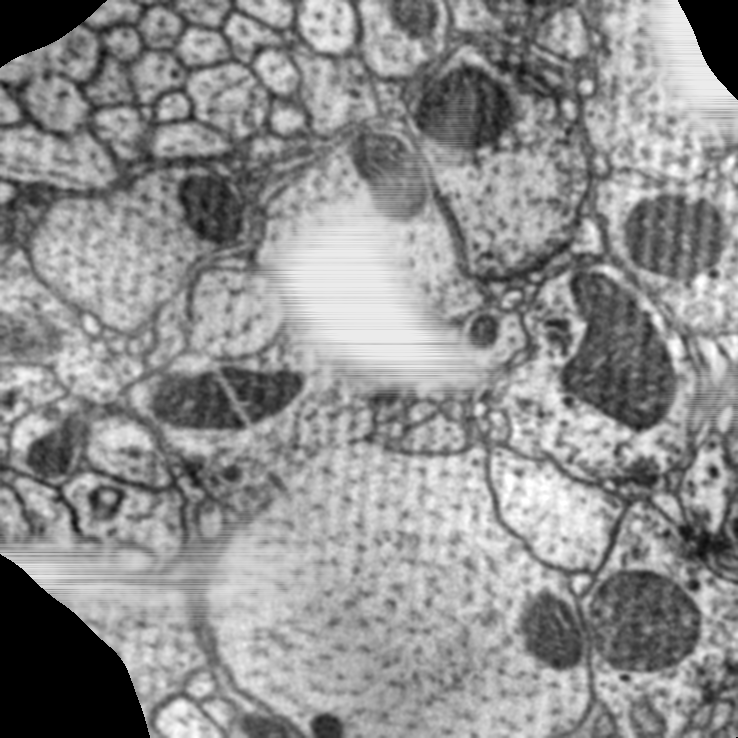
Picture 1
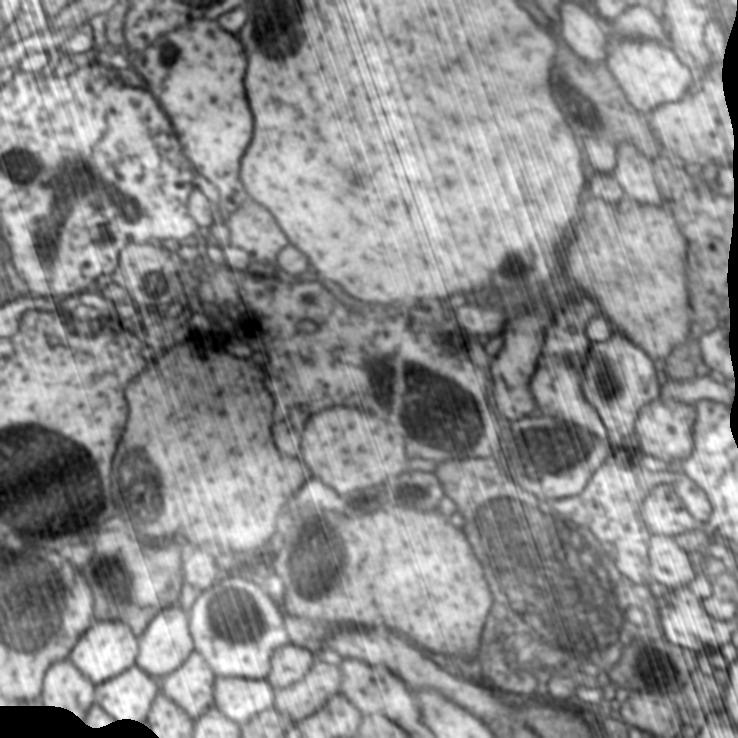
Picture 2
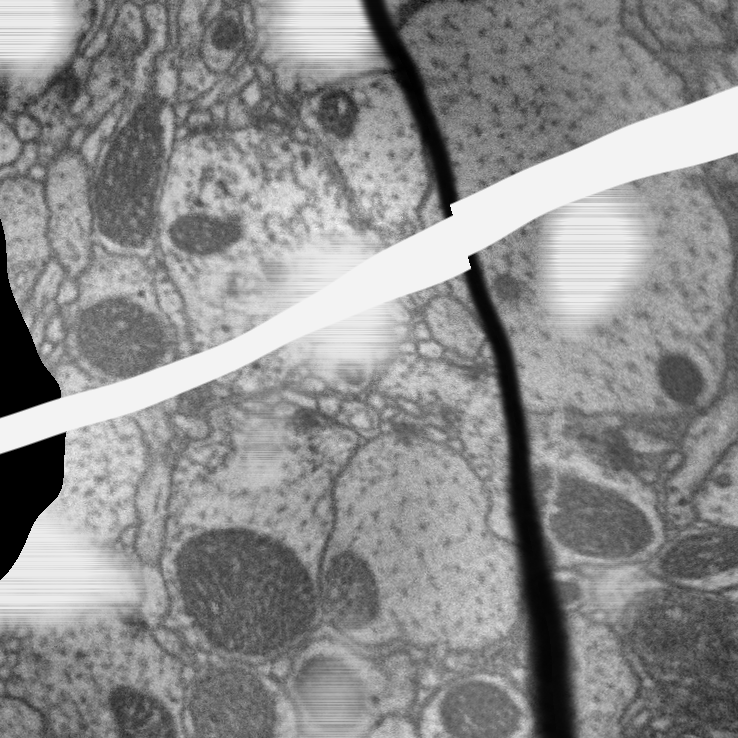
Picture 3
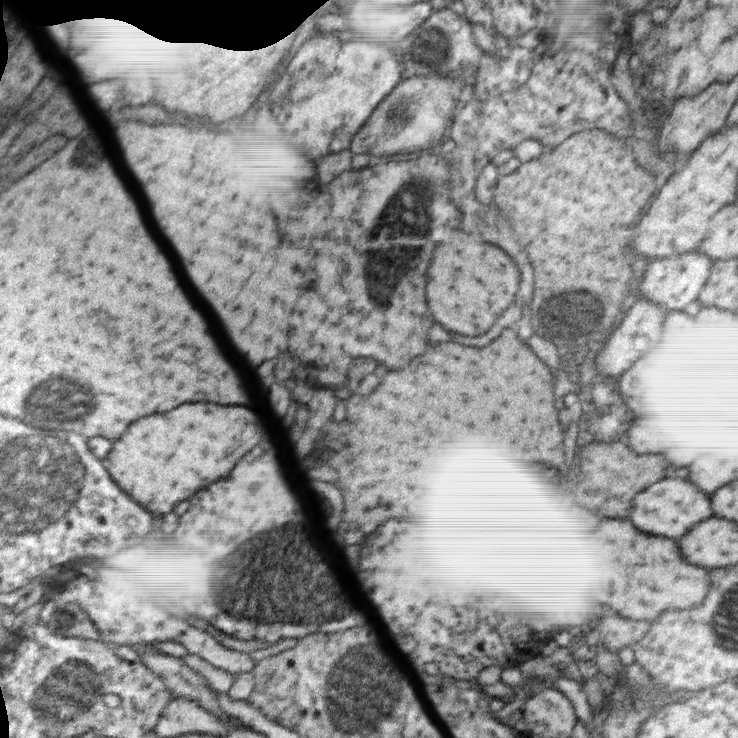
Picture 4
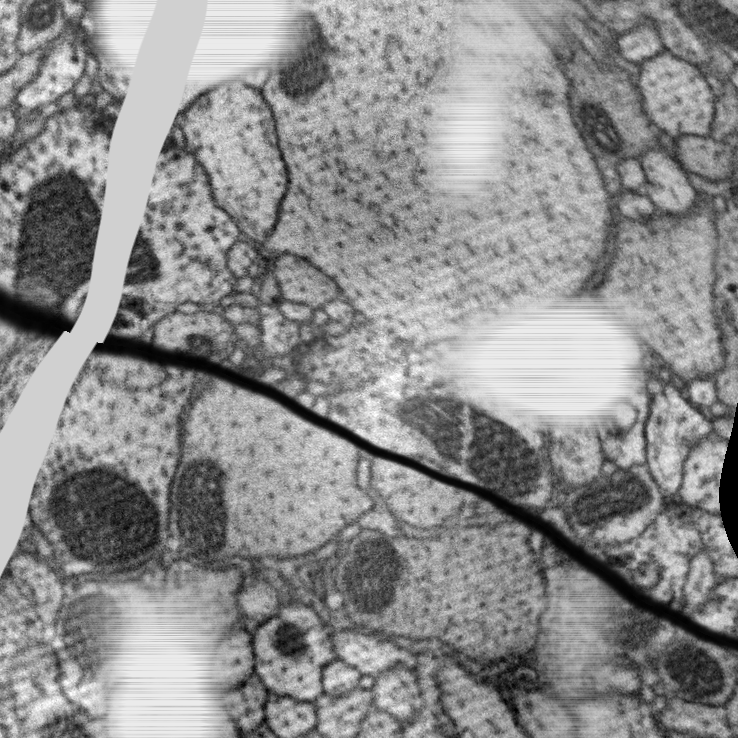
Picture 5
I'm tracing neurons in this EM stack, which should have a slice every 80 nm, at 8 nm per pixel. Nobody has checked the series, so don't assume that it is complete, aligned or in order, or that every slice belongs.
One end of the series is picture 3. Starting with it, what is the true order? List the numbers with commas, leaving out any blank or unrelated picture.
3, 2, 5, 1, 4

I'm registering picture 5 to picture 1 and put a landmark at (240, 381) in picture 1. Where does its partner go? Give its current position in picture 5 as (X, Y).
(450, 441)

